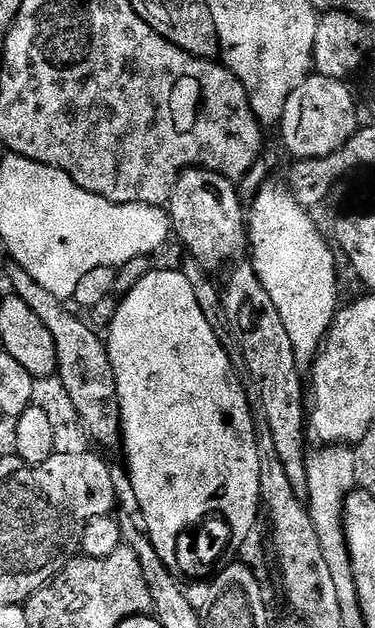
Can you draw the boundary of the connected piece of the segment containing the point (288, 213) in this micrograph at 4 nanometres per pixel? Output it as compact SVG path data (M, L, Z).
M275 181L265 182L264 187L251 199L250 209L246 214L248 228L248 246L250 261L254 272L258 272L258 280L262 280L262 288L274 300L274 308L278 308L278 316L282 316L282 325L290 335L290 344L294 344L294 352L298 364L302 368L311 367L316 361L316 353L324 344L330 324L338 309L336 302L336 258L332 255L333 247L329 239L320 235L313 216L307 209L300 206L295 198L283 185L275 186Z

